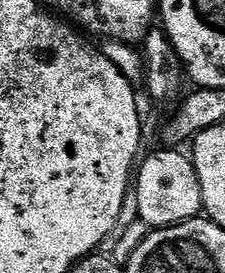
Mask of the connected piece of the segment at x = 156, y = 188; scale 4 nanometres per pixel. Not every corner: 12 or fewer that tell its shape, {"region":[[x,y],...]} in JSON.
{"region":[[181,149],[146,154],[135,171],[146,228],[202,214],[195,165]]}

